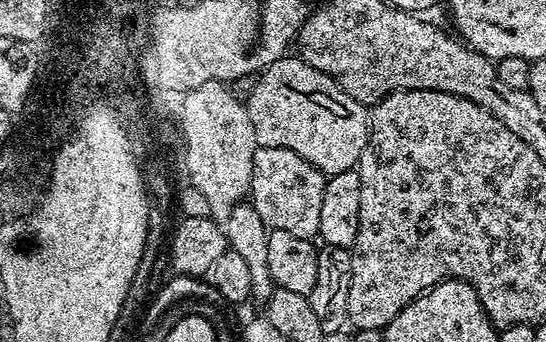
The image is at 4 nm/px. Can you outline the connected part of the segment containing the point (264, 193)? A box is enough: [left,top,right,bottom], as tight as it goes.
[249,147,326,239]

